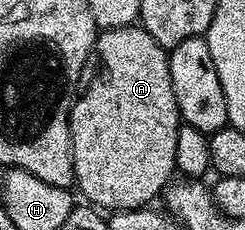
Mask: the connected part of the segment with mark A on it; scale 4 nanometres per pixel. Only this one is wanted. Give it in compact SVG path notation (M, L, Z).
M141 25L117 27L111 31L102 31L96 40L96 63L98 76L90 83L90 88L73 100L70 108L70 136L72 137L72 157L74 158L74 181L77 190L82 190L83 200L89 201L95 208L107 207L107 212L137 211L140 207L153 204L153 199L167 190L168 184L176 175L176 133L180 126L180 116L176 105L176 93L172 89L170 76L170 56L167 48L162 47Z

